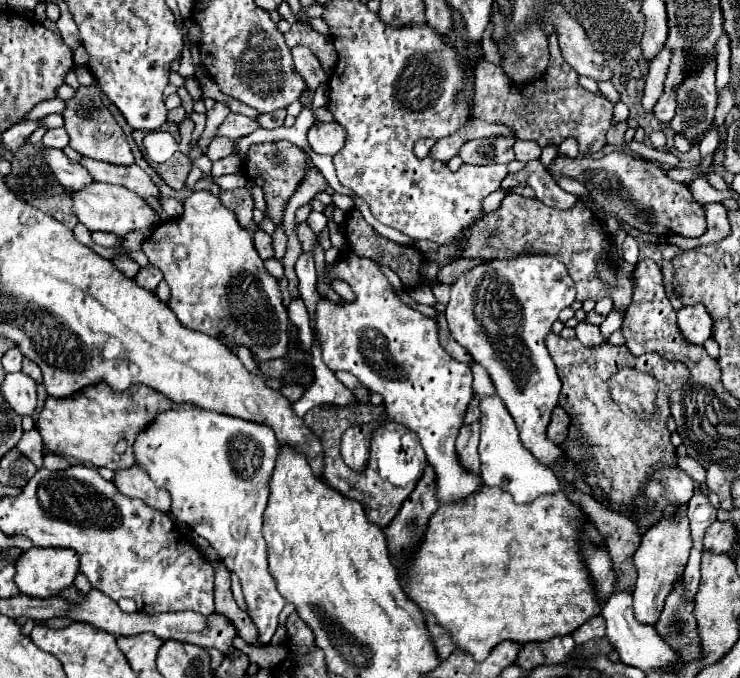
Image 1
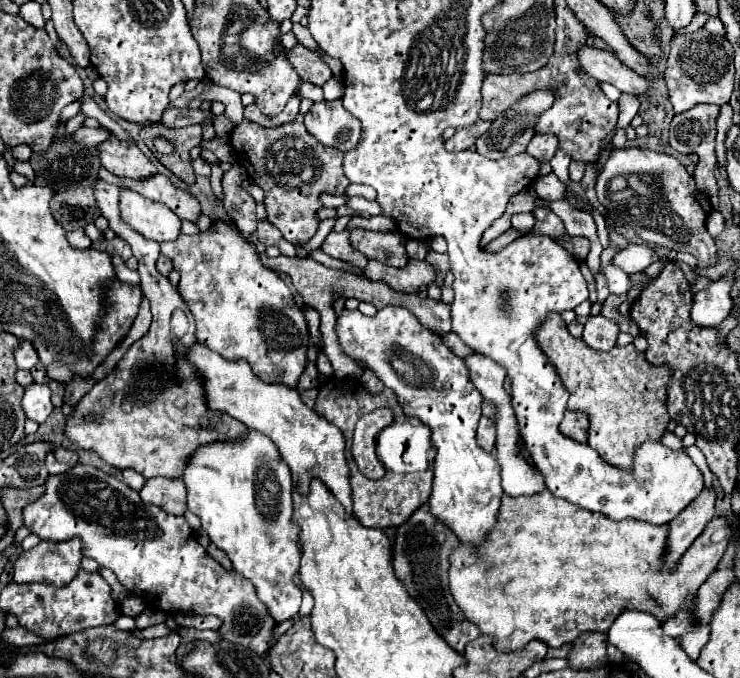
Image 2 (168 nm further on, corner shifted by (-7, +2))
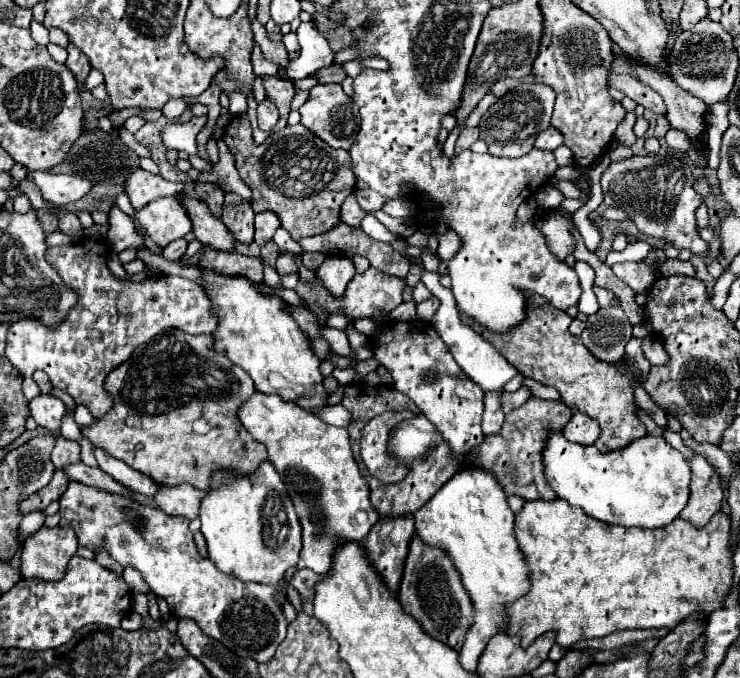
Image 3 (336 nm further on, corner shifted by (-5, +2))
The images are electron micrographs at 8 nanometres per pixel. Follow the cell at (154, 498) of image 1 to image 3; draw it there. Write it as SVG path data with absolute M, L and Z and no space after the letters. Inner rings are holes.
M177 485L177 487L159 487L155 501L169 515L183 515L187 519L195 519L199 515L199 503L205 497L203 491L191 485Z

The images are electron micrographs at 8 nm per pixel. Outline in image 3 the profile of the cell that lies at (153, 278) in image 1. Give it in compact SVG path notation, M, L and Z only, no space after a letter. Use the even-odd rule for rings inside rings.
M177 239L173 243L169 243L165 249L163 249L163 257L169 259L169 261L179 261L187 251L187 241L185 239Z

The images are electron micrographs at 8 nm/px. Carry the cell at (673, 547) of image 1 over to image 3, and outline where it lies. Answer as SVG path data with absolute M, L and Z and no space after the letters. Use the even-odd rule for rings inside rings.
M695 455L689 461L691 467L691 497L687 507L681 511L681 519L691 521L693 525L705 525L719 509L723 499L721 475L709 465L707 457Z

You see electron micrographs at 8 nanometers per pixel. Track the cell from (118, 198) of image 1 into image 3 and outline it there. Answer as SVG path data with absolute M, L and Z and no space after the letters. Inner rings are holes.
M177 195L151 201L137 211L137 219L149 237L161 247L167 247L171 241L181 239L193 231L187 209Z

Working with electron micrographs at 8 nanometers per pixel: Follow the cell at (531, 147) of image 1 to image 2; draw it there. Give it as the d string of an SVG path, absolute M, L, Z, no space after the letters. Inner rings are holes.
M535 135L527 145L527 153L531 153L531 157L535 157L537 161L551 161L555 151L557 151L555 135Z

